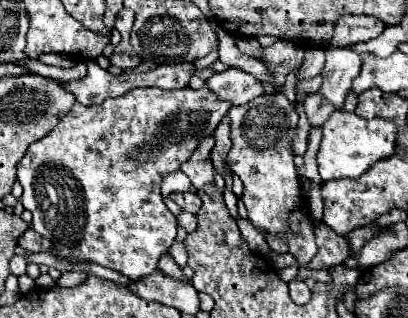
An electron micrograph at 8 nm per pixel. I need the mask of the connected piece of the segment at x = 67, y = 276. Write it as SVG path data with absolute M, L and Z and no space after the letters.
M62 273L56 283L58 287L76 287L84 281L84 277L86 277L84 273Z

